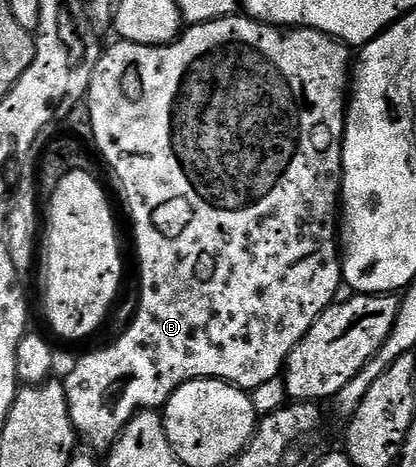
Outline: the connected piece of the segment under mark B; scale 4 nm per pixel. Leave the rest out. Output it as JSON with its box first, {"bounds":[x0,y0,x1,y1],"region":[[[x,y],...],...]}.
{"bounds":[63,16,350,451],"region":[[[229,16],[219,18],[213,22],[197,22],[189,25],[174,42],[169,42],[166,46],[143,46],[123,40],[116,40],[112,47],[105,49],[101,53],[98,64],[94,68],[92,83],[86,95],[86,107],[88,106],[88,118],[92,121],[92,138],[96,141],[96,146],[100,149],[102,157],[108,161],[108,166],[112,169],[112,174],[116,177],[116,182],[120,185],[120,194],[128,201],[128,214],[132,217],[132,222],[136,225],[136,254],[140,257],[140,311],[132,318],[132,323],[128,326],[128,331],[117,340],[113,346],[108,346],[105,350],[96,350],[93,354],[88,354],[85,358],[80,358],[76,362],[76,367],[69,372],[68,378],[63,379],[66,400],[70,408],[70,420],[77,435],[93,451],[107,451],[112,443],[120,437],[120,433],[126,428],[128,421],[141,410],[159,411],[170,400],[170,396],[182,384],[186,384],[195,378],[222,378],[233,386],[240,387],[241,390],[256,392],[259,386],[264,386],[267,382],[272,382],[281,377],[282,371],[288,361],[290,352],[303,340],[306,332],[318,320],[318,316],[326,307],[333,305],[334,292],[342,281],[342,250],[338,245],[338,199],[340,196],[340,176],[343,174],[342,168],[342,142],[344,141],[344,115],[346,113],[346,91],[350,86],[350,58],[348,62],[349,47],[345,43],[337,42],[336,39],[323,34],[317,30],[305,30],[303,28],[285,28],[273,26],[266,22],[258,22],[255,18],[247,16]]]}

